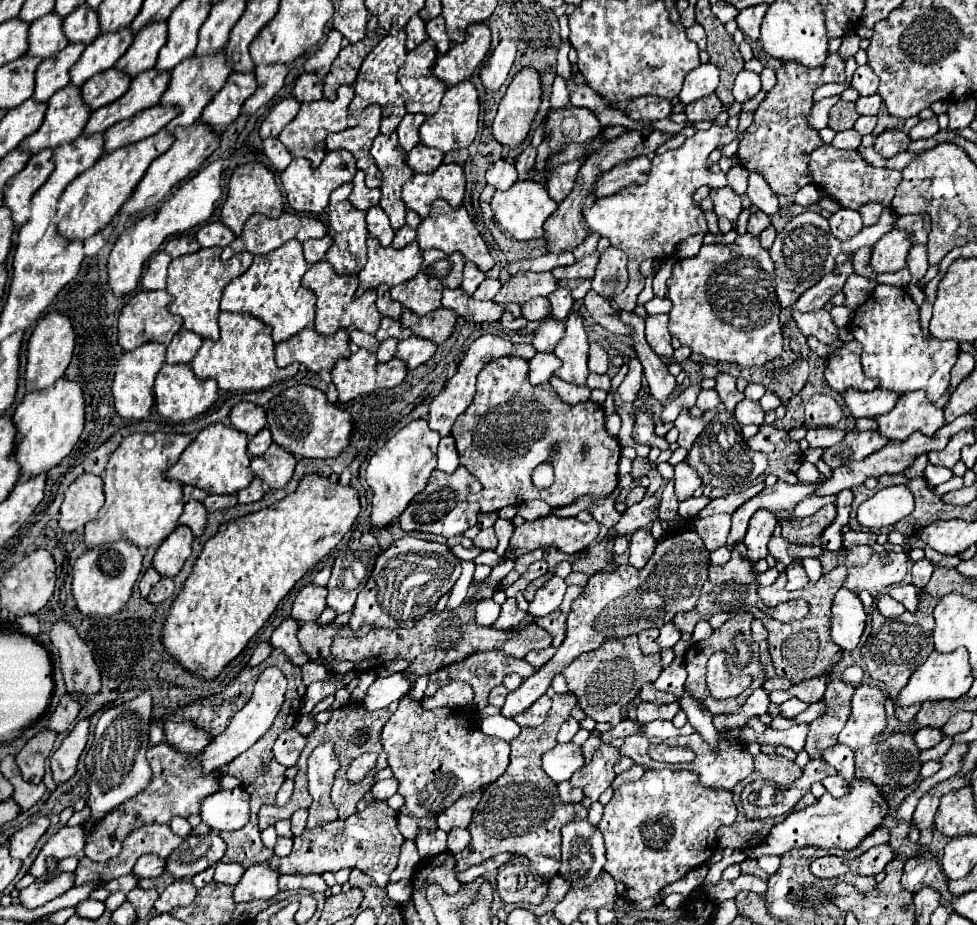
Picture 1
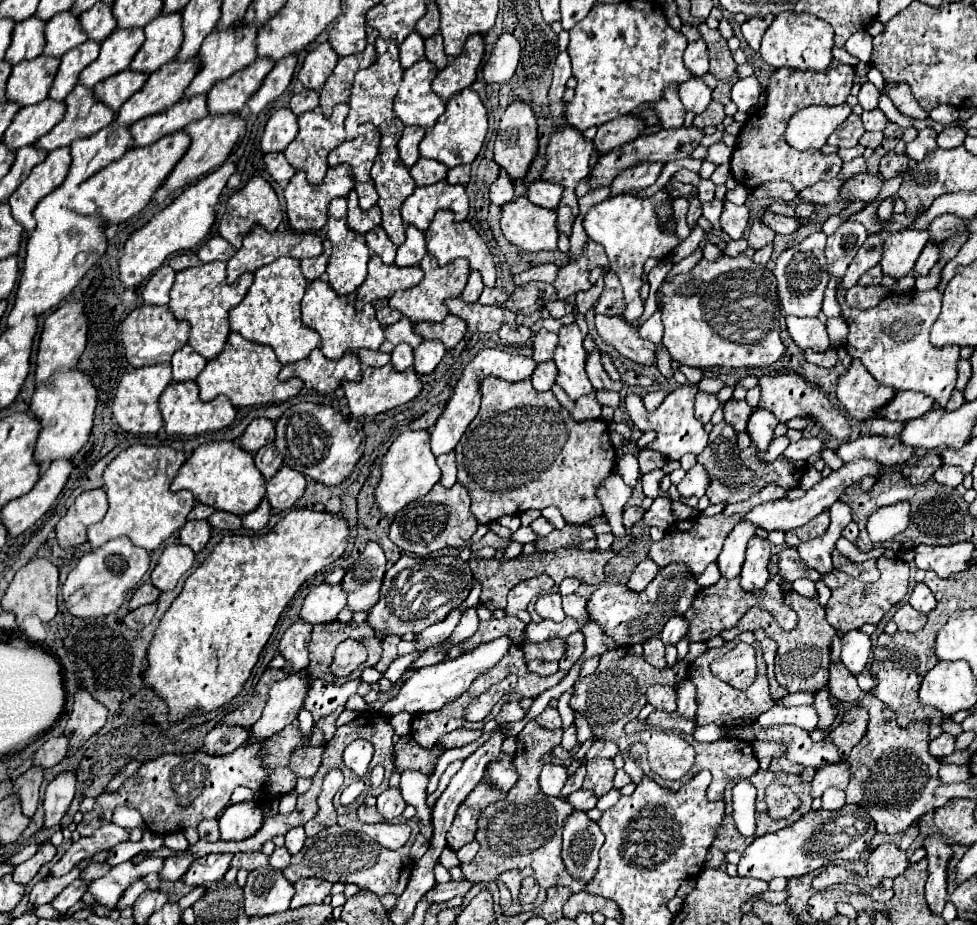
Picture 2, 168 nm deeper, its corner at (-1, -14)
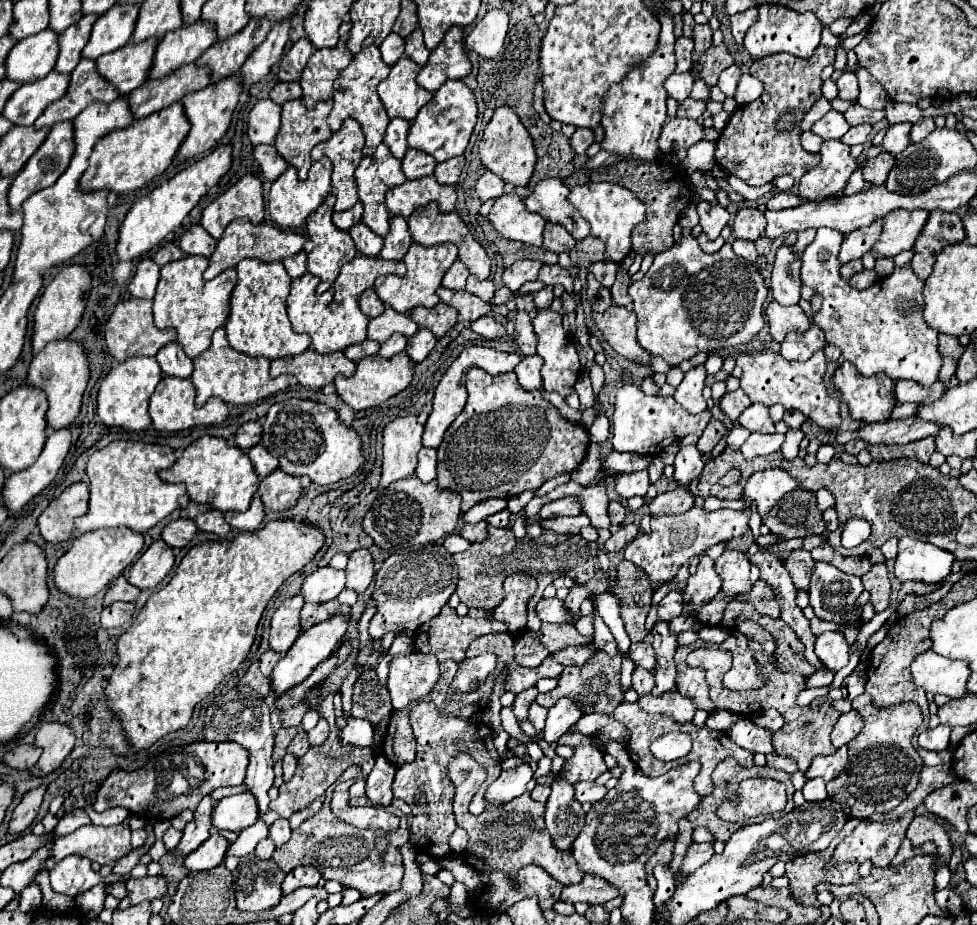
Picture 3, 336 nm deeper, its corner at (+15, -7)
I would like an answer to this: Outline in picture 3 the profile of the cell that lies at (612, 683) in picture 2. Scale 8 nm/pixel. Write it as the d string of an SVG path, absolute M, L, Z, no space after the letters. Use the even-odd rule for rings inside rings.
M598 651L598 655L582 667L564 667L560 675L560 685L550 693L538 693L536 703L542 707L552 707L560 697L570 697L582 707L584 713L596 711L596 713L612 715L614 709L620 705L620 701L624 701L624 693L620 691L620 665L622 665L620 653L608 657L604 651Z

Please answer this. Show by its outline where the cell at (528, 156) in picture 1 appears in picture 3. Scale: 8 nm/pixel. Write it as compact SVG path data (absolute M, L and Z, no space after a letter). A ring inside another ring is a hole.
M552 177L552 179L540 181L534 187L532 195L524 199L524 203L532 213L542 215L550 223L558 223L566 227L566 231L576 241L582 241L590 235L590 229L588 229L588 223L574 209L574 205L568 201L568 193L570 193L568 187L560 179Z

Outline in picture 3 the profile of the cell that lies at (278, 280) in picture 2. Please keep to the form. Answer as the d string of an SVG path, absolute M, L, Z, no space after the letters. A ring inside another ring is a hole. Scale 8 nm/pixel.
M244 259L236 265L238 283L232 293L232 311L226 323L226 333L230 347L252 355L252 357L266 357L266 359L280 359L288 355L300 355L310 347L308 335L298 335L292 331L288 315L286 315L286 299L290 291L290 275L286 273L280 261L262 263L256 259Z

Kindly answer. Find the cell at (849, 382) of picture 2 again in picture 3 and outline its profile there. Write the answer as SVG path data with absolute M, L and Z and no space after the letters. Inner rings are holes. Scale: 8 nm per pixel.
M848 361L836 369L834 385L840 389L840 395L848 403L852 417L858 421L888 421L892 409L896 407L896 401L892 401L892 389L896 383L890 377L864 377Z

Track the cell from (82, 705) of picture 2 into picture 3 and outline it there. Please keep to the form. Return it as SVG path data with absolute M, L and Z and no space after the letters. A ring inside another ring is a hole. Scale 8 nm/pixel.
M44 723L36 735L34 745L42 749L40 761L30 769L34 777L46 777L56 771L74 747L74 733L68 725L62 723Z

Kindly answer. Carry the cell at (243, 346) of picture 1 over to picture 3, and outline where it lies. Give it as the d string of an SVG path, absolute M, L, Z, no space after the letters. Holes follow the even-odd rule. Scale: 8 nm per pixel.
M222 327L216 329L212 335L210 349L206 349L204 353L200 353L194 359L194 373L192 373L190 381L196 387L196 407L204 407L210 397L220 397L222 401L232 403L232 405L252 405L252 403L260 403L260 401L276 395L278 391L286 391L292 383L292 375L280 375L280 377L272 379L268 375L268 369L270 369L268 359L250 357L240 351L234 351L228 345L226 331Z

